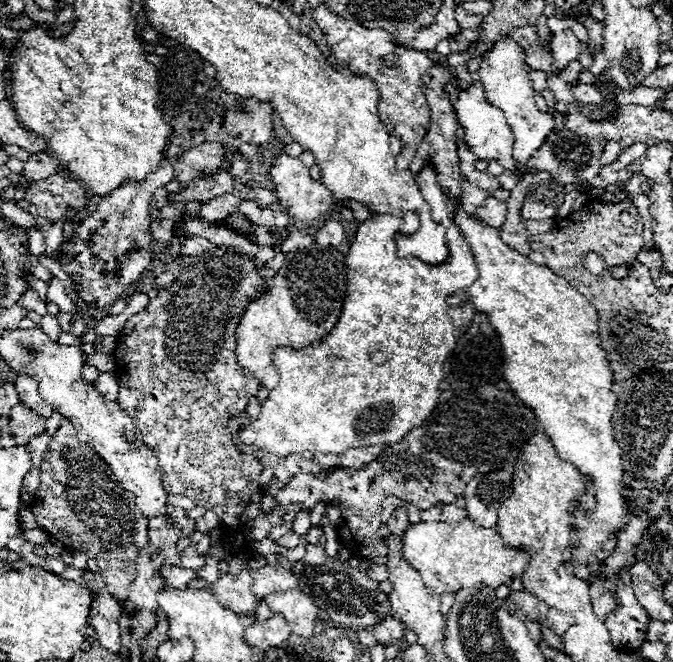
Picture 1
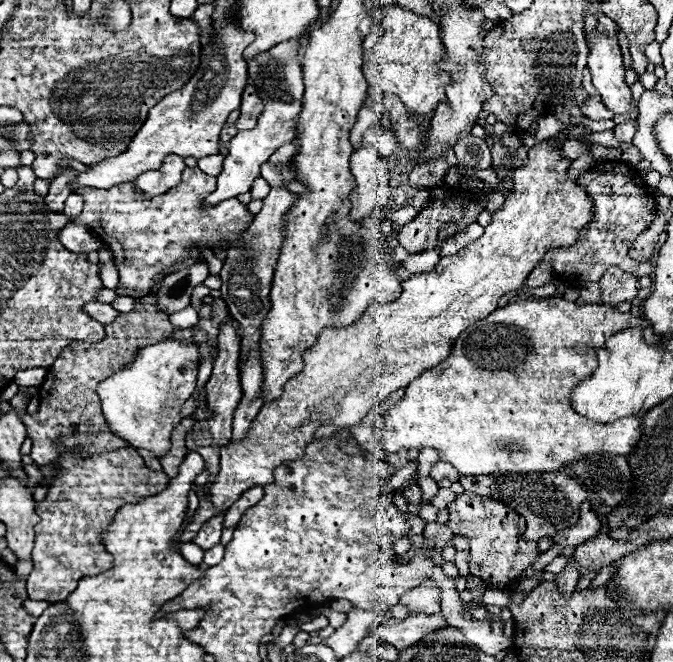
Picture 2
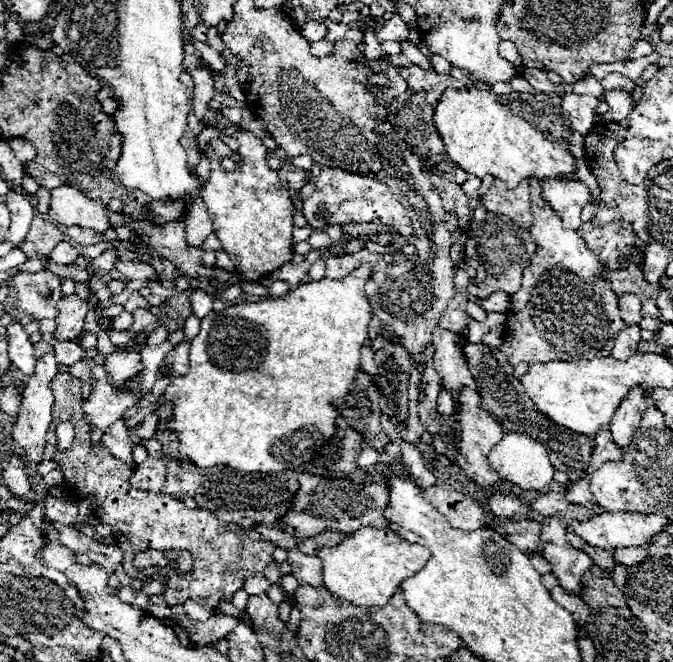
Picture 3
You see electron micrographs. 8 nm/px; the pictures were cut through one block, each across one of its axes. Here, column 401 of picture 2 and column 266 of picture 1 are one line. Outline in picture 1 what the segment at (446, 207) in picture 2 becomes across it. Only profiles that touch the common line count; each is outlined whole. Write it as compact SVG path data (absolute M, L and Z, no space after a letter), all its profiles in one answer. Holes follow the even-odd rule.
M252 224L252 230L254 230L254 234L256 234L260 246L274 246L272 232L268 232L264 226L254 226L254 224Z

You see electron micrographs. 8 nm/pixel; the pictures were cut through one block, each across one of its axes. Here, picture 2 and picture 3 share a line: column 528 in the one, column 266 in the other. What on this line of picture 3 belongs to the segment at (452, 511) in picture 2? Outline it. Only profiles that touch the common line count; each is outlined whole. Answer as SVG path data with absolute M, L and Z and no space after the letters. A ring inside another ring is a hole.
M68 372L56 374L52 380L54 392L54 408L52 408L52 424L46 434L48 444L56 442L56 426L64 420L72 422L76 436L72 446L66 452L56 452L54 462L64 476L64 488L68 490L70 498L88 500L92 508L98 512L94 518L100 524L112 526L112 538L116 546L124 552L122 566L130 578L142 578L150 574L164 574L167 579L166 590L163 594L165 602L170 607L183 604L184 600L194 600L204 608L214 608L220 598L232 598L236 590L244 586L244 580L252 574L262 574L266 566L272 562L274 544L264 540L254 540L246 536L246 532L236 524L226 524L218 520L208 510L188 510L180 500L156 492L146 492L140 488L132 488L130 476L132 470L116 460L108 448L104 446L90 446L90 428L84 422L82 412L82 394L80 394L80 380L70 376ZM142 550L188 550L194 556L194 570L190 574L178 574L174 568L136 568L132 564L134 556Z

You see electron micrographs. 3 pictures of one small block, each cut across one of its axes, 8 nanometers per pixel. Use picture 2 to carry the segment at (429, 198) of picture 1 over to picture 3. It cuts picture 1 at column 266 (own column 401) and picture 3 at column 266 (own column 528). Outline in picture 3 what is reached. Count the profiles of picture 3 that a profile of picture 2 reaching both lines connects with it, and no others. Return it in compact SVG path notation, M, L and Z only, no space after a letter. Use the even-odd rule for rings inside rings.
M364 264L356 268L356 272L348 274L344 280L328 280L322 278L318 282L302 284L296 290L288 292L280 298L268 298L260 302L244 302L244 304L232 304L222 312L212 312L206 318L202 318L198 336L190 342L190 370L184 376L170 376L170 386L164 392L164 398L174 404L172 418L168 420L168 428L178 434L180 440L180 456L190 458L198 468L210 468L210 466L230 466L238 472L282 472L282 470L296 470L304 468L308 460L334 436L334 420L338 418L336 406L344 404L344 398L350 390L352 380L356 378L356 368L360 366L360 348L368 340L368 322L372 316L372 308L368 304L364 284L370 276L370 264Z

